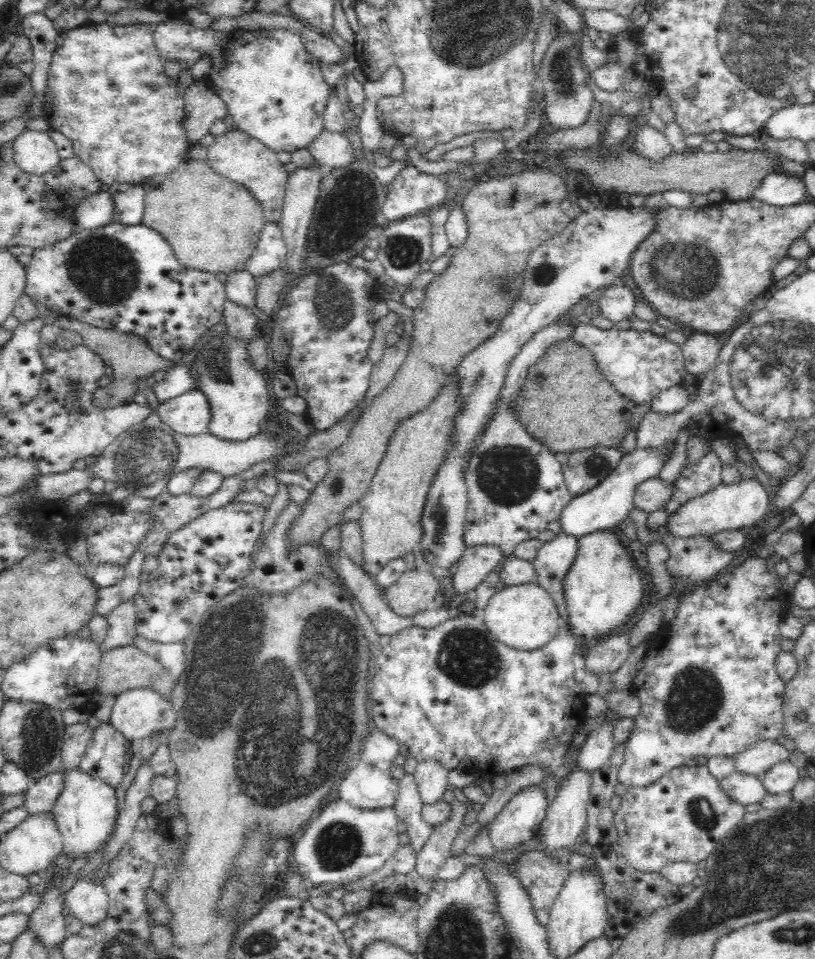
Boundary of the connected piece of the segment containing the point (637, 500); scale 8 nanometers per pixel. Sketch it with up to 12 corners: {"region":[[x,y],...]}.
{"region":[[658,475],[634,489],[633,506],[651,513],[665,506],[672,484]]}

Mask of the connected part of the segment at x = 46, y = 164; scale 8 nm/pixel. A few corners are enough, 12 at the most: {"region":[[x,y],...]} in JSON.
{"region":[[48,131],[13,141],[22,172],[42,175],[61,161]]}

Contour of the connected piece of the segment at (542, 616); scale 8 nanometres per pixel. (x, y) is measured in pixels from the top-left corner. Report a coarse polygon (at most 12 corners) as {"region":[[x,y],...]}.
{"region":[[536,582],[502,588],[481,617],[518,650],[558,633],[554,599]]}

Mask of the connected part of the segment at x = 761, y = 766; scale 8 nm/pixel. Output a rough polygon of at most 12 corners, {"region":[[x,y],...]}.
{"region":[[758,741],[733,755],[736,772],[761,777],[790,752]]}

